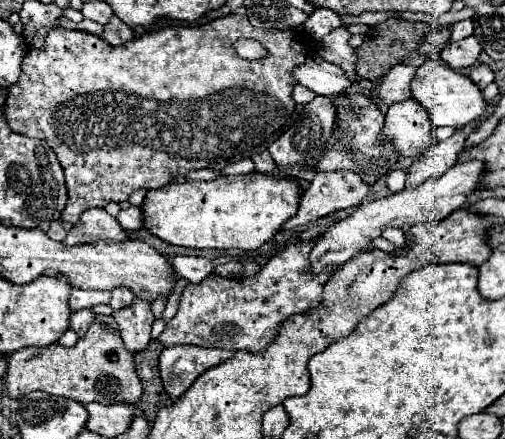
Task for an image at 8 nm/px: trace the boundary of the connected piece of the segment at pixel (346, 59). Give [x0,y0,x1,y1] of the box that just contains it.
[317,26,357,82]

